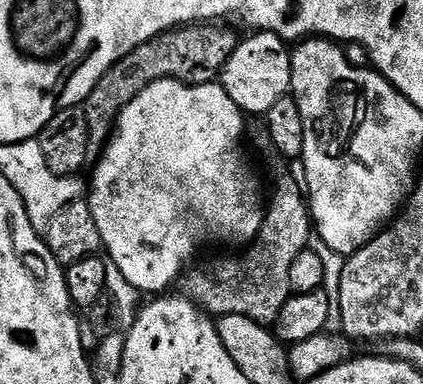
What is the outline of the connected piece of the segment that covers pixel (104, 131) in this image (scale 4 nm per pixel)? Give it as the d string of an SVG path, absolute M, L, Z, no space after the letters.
M221 23L187 24L174 28L162 36L136 46L123 60L113 64L100 78L92 94L84 101L88 118L90 146L94 150L105 149L114 134L118 116L138 94L157 80L183 80L186 84L213 84L221 77L222 67L238 49L240 36Z

